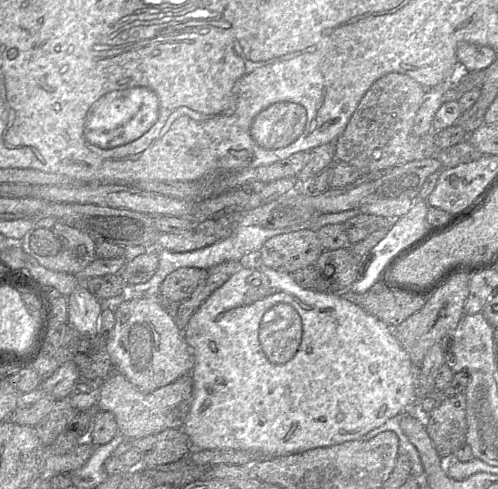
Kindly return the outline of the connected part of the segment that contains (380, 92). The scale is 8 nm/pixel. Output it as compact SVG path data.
M392 72L380 77L365 93L345 130L333 143L334 162L347 163L357 168L361 175L366 175L426 158L438 160L441 163L442 169L452 168L459 164L479 159L482 154L468 140L447 149L440 149L433 142L433 132L423 136L414 134L414 119L426 92L427 89L425 87L404 74Z

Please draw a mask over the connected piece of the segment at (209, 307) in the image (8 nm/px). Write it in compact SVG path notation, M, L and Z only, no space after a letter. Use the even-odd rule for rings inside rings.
M263 265L258 268L241 268L207 297L190 317L183 334L194 356L194 367L191 371L193 401L181 429L188 437L192 449L246 450L262 458L296 454L314 448L359 440L369 431L416 403L415 366L396 339L393 329L341 295L319 293L300 287L291 275Z

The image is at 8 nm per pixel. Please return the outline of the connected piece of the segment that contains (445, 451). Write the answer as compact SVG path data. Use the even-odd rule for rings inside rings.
M458 393L445 398L429 412L426 431L439 456L446 460L453 458L455 449L466 443L466 397Z

